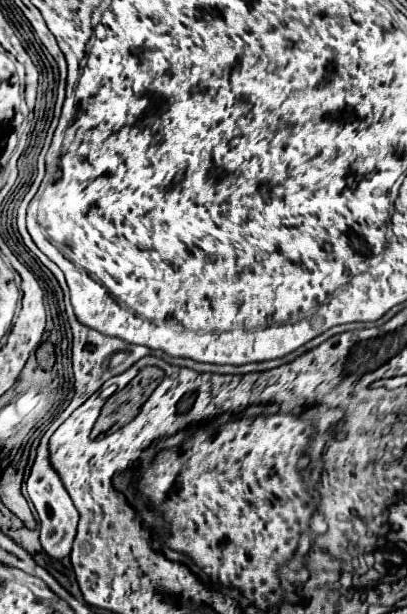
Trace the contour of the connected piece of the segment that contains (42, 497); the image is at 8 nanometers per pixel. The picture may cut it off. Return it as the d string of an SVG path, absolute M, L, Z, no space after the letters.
M35 459L31 475L27 479L27 493L29 493L29 499L33 501L33 505L37 509L37 515L39 515L41 545L43 545L45 553L53 559L65 559L71 553L79 513L77 513L69 493L65 491L59 475L53 471L49 459Z

